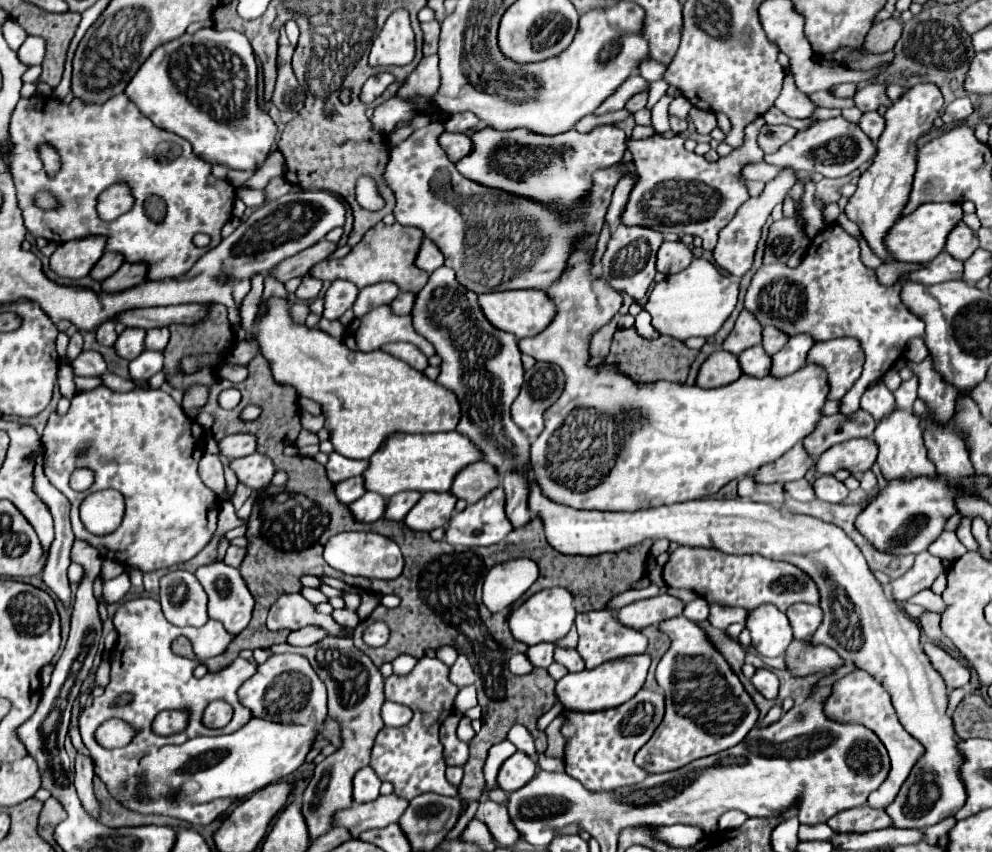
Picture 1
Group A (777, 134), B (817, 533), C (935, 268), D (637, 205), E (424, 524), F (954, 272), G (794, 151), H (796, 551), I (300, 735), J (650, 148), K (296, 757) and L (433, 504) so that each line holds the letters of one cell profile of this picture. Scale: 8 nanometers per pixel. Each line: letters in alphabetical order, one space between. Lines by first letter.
A
B H
C F
D J
E L
G
I K

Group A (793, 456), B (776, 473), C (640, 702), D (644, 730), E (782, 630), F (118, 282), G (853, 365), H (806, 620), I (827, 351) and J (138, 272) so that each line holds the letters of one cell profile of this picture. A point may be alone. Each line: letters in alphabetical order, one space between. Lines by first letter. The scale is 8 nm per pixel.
A B
C D
E
F J
G I
H

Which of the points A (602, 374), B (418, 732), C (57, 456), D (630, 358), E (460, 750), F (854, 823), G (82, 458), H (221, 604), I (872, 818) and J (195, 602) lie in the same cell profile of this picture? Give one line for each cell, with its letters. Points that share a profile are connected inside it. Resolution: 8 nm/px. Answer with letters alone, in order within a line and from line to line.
A
B
C G
D
E
F I
H
J

